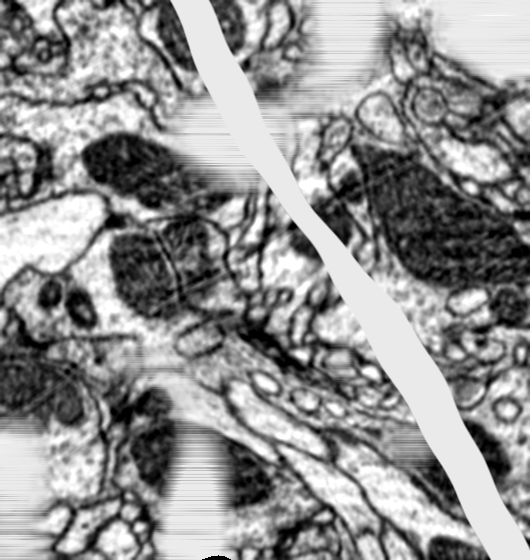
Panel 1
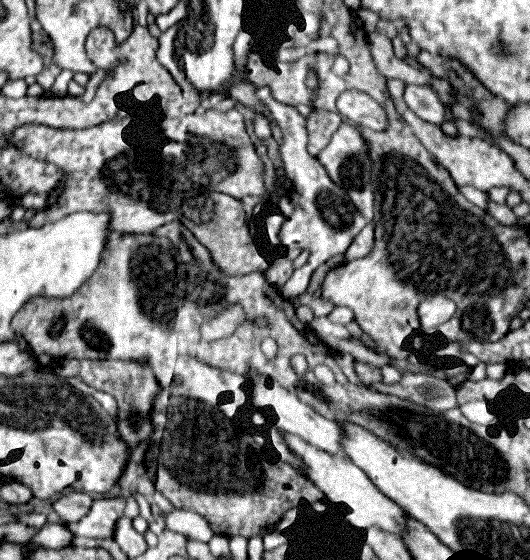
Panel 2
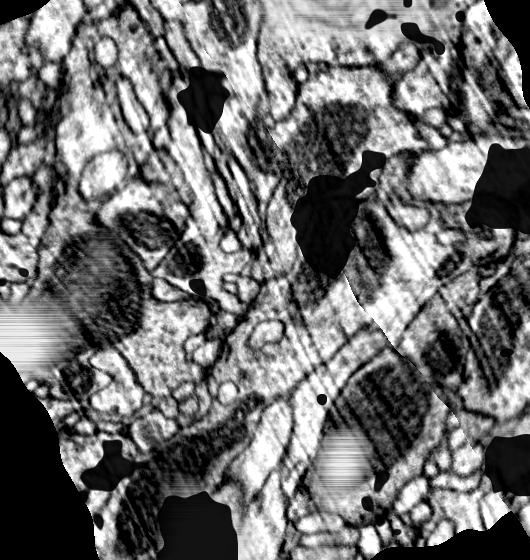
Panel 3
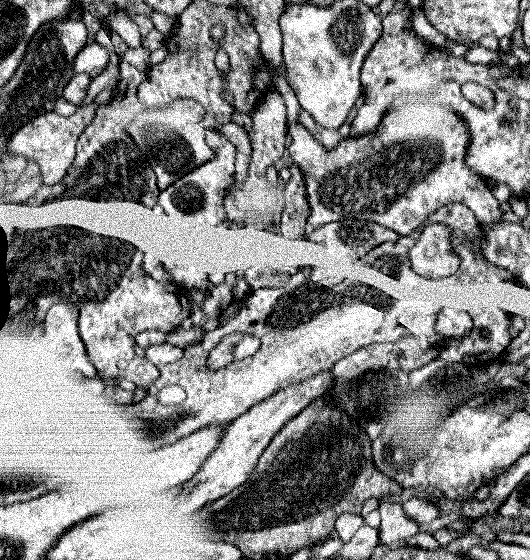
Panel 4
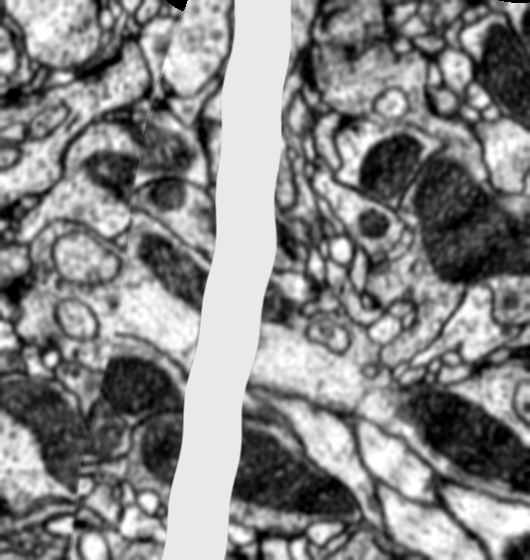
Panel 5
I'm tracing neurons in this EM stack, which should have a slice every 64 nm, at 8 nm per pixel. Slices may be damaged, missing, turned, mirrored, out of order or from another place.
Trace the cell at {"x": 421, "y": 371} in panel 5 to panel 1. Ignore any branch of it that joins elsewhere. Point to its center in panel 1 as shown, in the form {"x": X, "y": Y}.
{"x": 369, "y": 397}

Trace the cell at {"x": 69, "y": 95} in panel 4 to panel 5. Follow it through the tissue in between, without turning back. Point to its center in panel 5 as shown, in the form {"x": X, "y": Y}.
{"x": 478, "y": 97}

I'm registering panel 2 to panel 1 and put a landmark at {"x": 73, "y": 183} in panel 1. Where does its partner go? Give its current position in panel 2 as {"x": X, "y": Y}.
{"x": 86, "y": 200}

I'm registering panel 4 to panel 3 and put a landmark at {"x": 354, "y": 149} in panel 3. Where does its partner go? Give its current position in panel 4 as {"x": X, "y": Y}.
{"x": 416, "y": 186}

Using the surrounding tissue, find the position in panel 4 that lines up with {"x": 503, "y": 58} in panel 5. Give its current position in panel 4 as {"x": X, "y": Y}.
{"x": 45, "y": 54}

